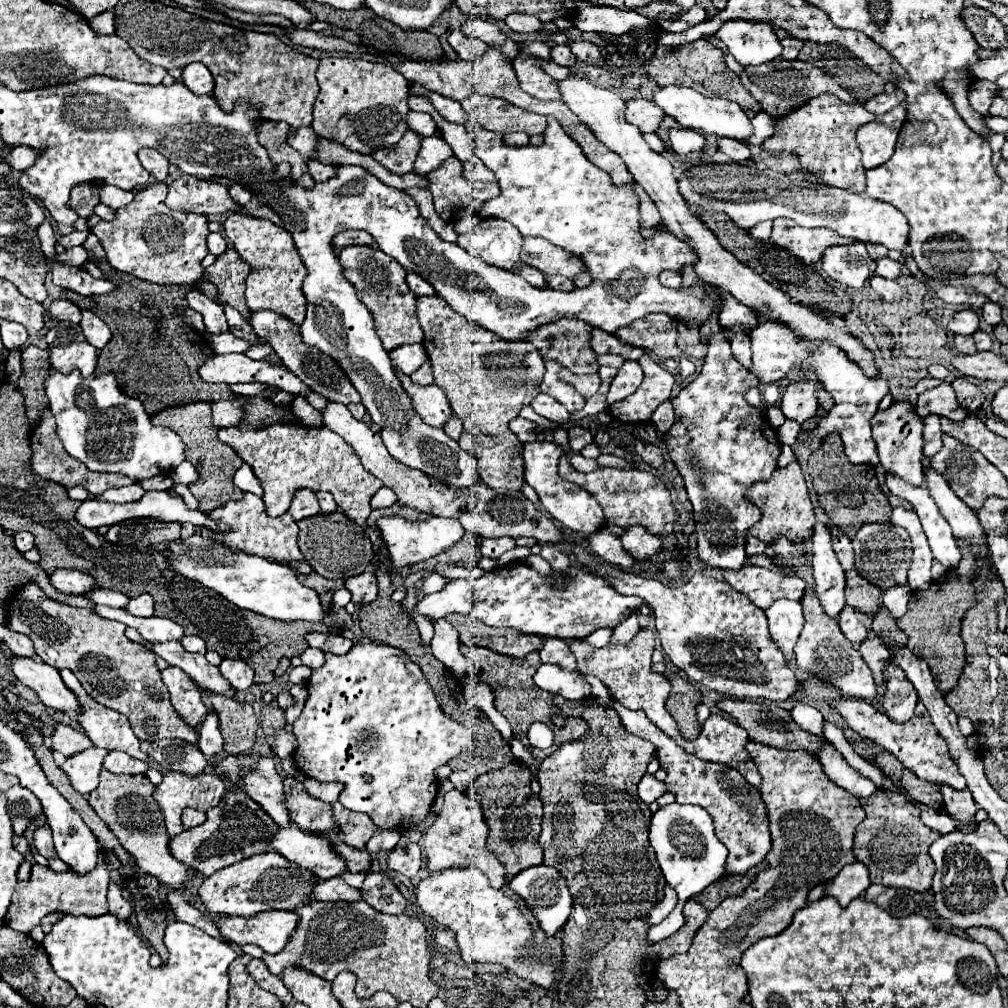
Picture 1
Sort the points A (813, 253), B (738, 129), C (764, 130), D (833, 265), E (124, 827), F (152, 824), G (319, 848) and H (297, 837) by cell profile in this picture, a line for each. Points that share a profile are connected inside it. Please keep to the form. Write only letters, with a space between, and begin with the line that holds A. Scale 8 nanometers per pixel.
A
B
C
D
E F
G H

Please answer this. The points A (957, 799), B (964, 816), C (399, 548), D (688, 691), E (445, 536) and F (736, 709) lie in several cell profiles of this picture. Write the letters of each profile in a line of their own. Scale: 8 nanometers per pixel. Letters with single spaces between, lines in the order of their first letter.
A B
C E
D
F

